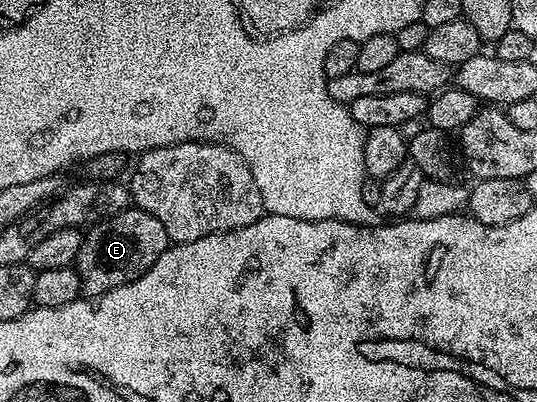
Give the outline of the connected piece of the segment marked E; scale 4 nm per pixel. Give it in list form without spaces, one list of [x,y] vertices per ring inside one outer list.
[[[131,209],[100,223],[95,223],[82,236],[80,253],[76,260],[82,282],[82,295],[97,297],[117,287],[125,287],[141,277],[171,246],[164,225],[152,213]]]

